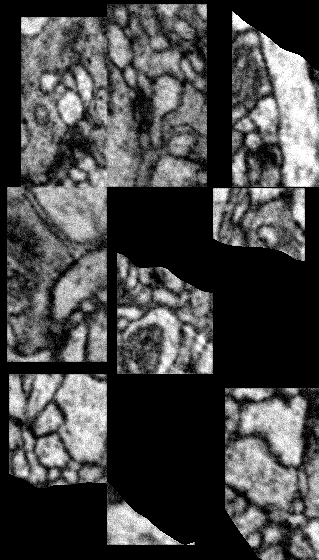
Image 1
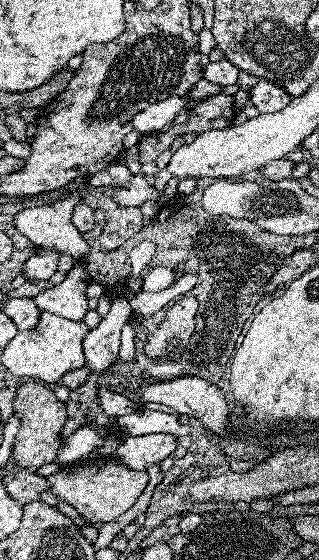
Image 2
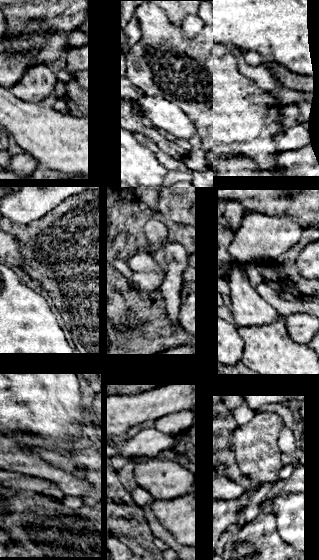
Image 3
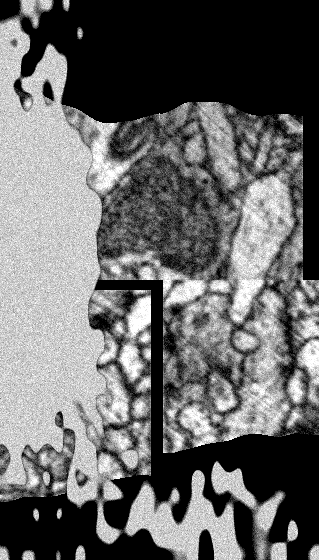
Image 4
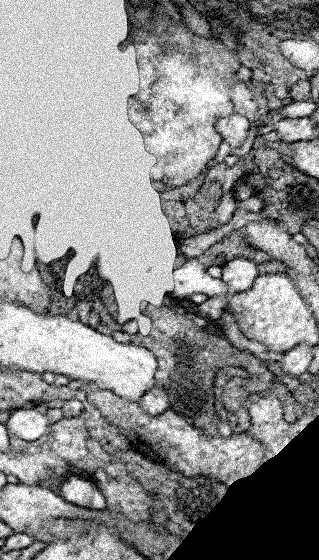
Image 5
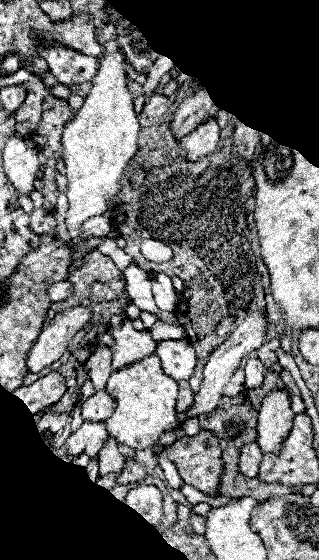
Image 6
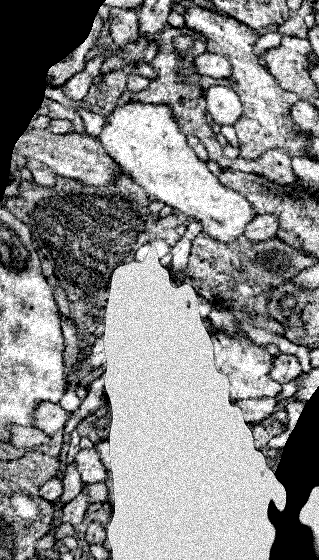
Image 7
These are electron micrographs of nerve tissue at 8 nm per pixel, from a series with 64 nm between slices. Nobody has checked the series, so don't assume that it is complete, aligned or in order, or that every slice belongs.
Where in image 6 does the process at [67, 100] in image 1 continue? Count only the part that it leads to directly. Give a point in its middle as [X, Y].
[166, 295]

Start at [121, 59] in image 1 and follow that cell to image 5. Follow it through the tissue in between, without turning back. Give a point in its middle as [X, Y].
[25, 424]

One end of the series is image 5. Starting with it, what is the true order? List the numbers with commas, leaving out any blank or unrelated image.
5, 7, 4, 6, 3, 2, 1

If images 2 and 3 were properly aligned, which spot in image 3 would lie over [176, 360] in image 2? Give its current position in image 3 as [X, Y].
[122, 348]

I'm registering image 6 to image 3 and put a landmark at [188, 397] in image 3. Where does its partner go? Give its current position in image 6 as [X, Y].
[214, 381]

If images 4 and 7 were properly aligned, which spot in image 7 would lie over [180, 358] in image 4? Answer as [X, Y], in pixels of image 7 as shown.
[242, 305]

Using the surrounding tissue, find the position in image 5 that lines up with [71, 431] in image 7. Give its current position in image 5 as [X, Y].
[256, 130]

